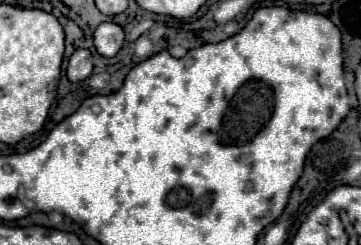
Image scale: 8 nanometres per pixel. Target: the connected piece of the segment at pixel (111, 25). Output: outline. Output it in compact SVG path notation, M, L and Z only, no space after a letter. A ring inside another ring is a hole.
M101 22L93 34L95 48L101 56L115 56L123 46L123 28L115 22Z

